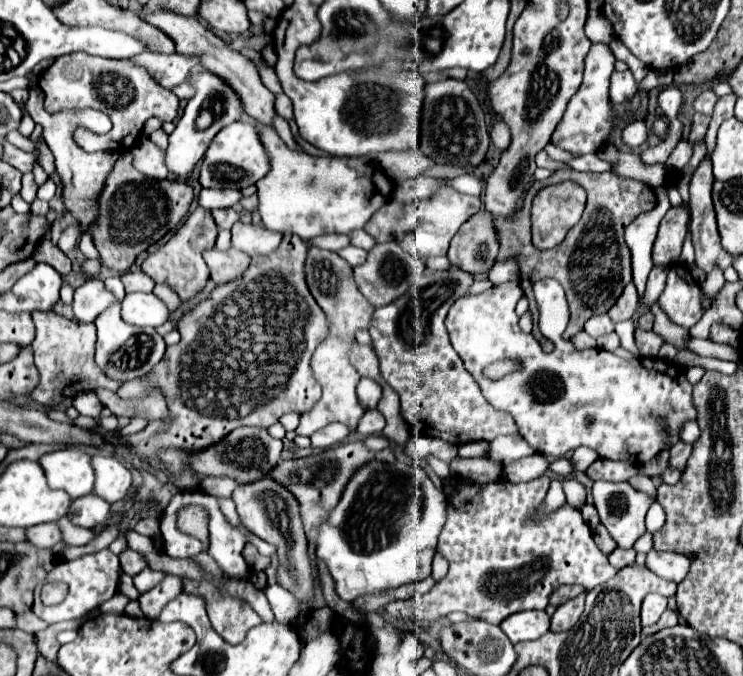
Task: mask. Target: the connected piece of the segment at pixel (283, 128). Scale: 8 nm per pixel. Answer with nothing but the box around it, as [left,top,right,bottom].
[274,118,302,152]

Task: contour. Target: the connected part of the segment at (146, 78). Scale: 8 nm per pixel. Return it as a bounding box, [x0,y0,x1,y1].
[38,52,178,152]

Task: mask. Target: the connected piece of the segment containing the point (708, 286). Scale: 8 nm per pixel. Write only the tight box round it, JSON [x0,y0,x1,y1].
[702,270,726,302]

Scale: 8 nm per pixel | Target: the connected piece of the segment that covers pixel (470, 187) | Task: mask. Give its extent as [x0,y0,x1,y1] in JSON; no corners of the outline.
[450,174,482,196]

